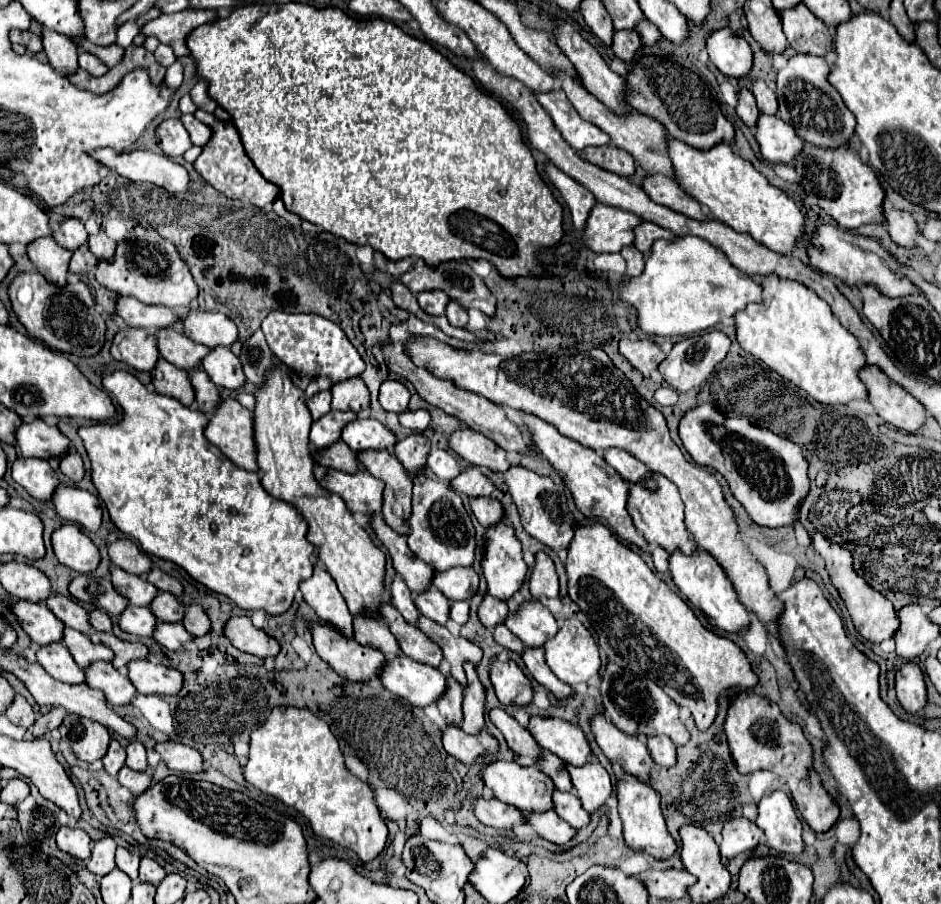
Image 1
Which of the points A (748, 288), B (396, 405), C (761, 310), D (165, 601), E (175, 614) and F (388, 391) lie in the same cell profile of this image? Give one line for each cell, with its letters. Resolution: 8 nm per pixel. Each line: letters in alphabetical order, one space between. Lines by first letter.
A
B F
C
D E

